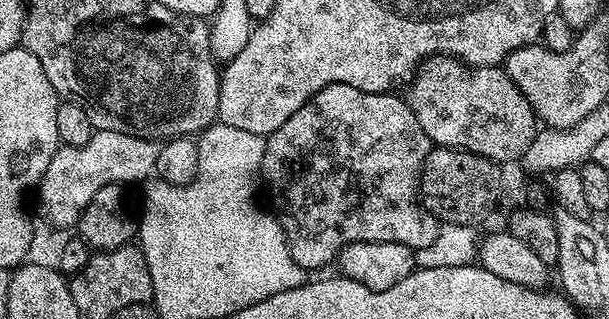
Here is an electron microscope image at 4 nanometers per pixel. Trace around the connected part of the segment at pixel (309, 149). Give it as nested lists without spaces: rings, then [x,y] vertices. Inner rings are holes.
[[[340,83],[329,85],[315,94],[308,103],[301,105],[301,109],[297,109],[297,113],[293,113],[293,117],[289,117],[289,121],[285,121],[285,125],[281,125],[281,129],[266,136],[267,144],[263,154],[261,179],[262,182],[267,182],[267,187],[271,190],[271,199],[275,202],[273,211],[283,227],[289,245],[289,253],[293,257],[293,261],[297,261],[297,265],[302,267],[304,272],[311,273],[318,267],[325,266],[326,263],[334,264],[343,248],[349,246],[350,243],[400,242],[401,245],[414,249],[429,245],[433,241],[433,237],[437,237],[441,223],[423,207],[419,193],[419,175],[422,173],[423,162],[433,148],[433,144],[425,133],[425,129],[421,129],[421,124],[417,122],[417,117],[411,106],[407,104],[406,98],[399,96],[398,99],[397,96],[398,94],[395,93],[385,95],[365,93],[361,89],[353,89],[353,85],[341,85]]]

